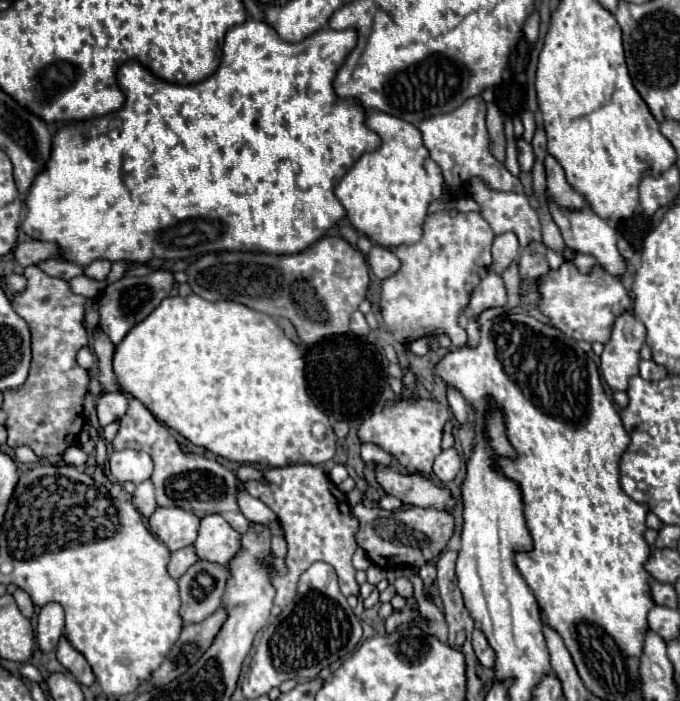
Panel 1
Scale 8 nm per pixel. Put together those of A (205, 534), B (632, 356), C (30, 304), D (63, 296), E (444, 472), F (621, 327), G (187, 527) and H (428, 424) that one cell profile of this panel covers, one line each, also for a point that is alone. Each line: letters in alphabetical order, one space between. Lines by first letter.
A
B F
C D
E
G
H

